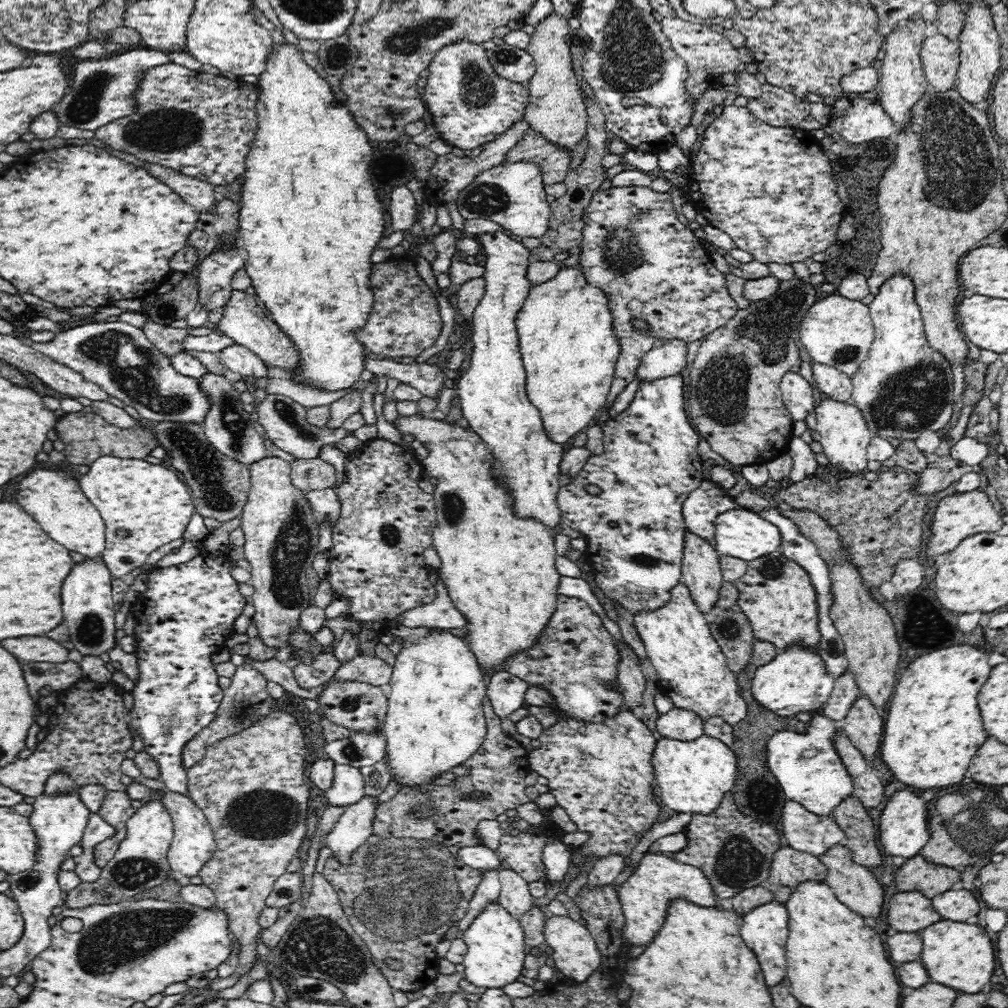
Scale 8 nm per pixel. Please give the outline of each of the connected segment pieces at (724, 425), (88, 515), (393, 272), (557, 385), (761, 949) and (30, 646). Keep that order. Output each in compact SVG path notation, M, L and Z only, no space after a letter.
M796 276L782 281L774 295L748 305L749 317L733 316L722 328L708 334L692 362L687 410L690 421L701 438L711 445L712 451L738 468L766 465L788 453L794 421L781 398L779 381L790 368L798 367L802 362L796 341L802 317L816 300L814 285L810 280L800 281Z
M38 468L30 472L20 484L16 492L18 504L48 532L52 540L66 546L68 550L76 550L82 556L98 558L105 549L104 520L98 510L88 502L88 497L80 490L76 478L72 478L64 470L46 470Z
M404 254L374 263L369 281L373 292L372 310L367 323L353 332L363 348L374 357L399 362L414 359L428 350L440 336L442 317L434 292L418 275L415 259Z
M561 264L554 278L531 287L514 323L526 369L527 396L532 405L538 407L546 435L563 446L569 438L588 426L608 400L616 362L620 356L620 341L612 325L610 299L602 289L588 284L580 264L570 267Z
M776 900L762 904L742 917L741 938L750 948L754 948L754 952L762 964L768 986L778 984L786 976L786 948L784 946L788 940L789 928L788 911L781 902Z
M20 636L20 638L8 638L2 642L2 646L12 652L16 658L26 662L50 662L60 664L67 662L68 649L60 645L54 639L46 636Z

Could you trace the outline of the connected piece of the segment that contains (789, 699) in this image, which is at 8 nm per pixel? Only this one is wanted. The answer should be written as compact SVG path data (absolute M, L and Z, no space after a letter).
M792 643L768 664L757 667L751 683L752 695L760 705L780 716L792 716L798 712L822 708L822 704L832 694L835 680L829 674L824 659L820 657L816 648L808 649L802 643Z

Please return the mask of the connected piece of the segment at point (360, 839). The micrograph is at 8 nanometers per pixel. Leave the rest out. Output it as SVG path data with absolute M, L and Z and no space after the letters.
M365 794L356 804L345 807L343 815L326 836L324 844L343 866L350 864L351 854L372 836L372 820L376 818L378 802L378 797Z

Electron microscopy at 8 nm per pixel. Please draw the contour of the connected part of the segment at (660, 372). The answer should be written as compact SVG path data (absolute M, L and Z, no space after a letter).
M670 339L661 346L649 350L636 368L635 380L653 381L678 375L687 366L688 343L682 339Z

